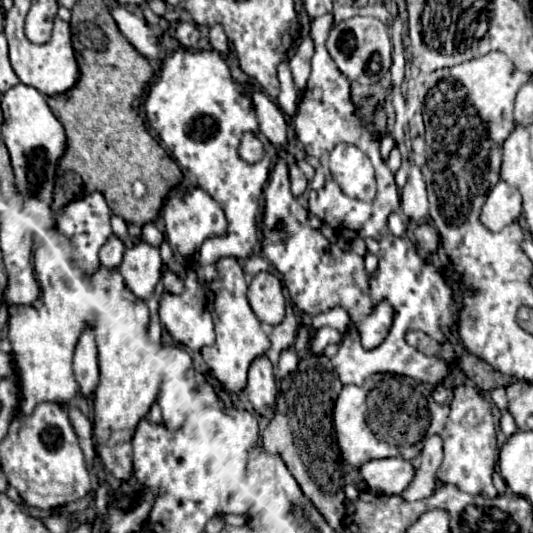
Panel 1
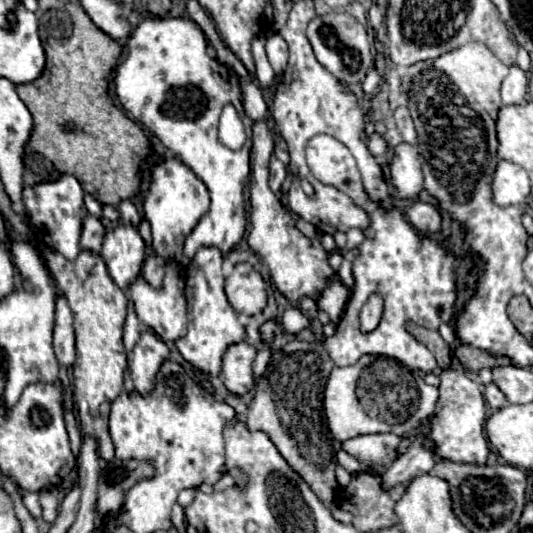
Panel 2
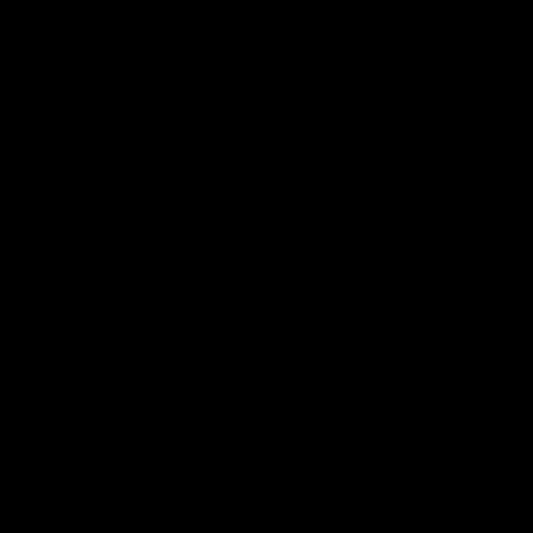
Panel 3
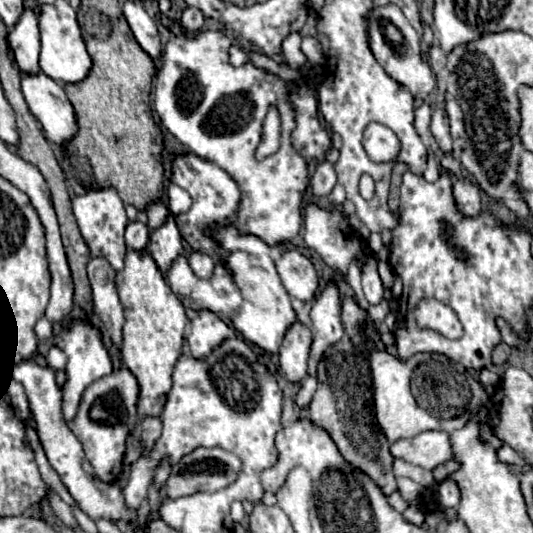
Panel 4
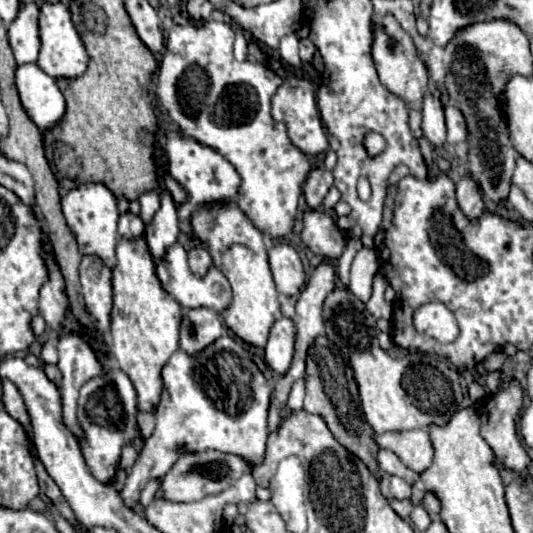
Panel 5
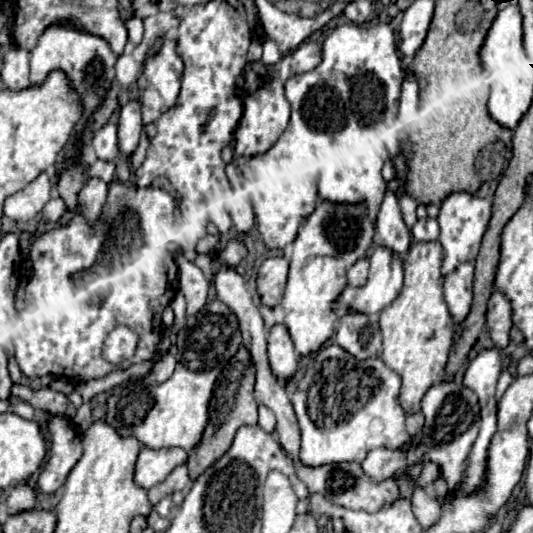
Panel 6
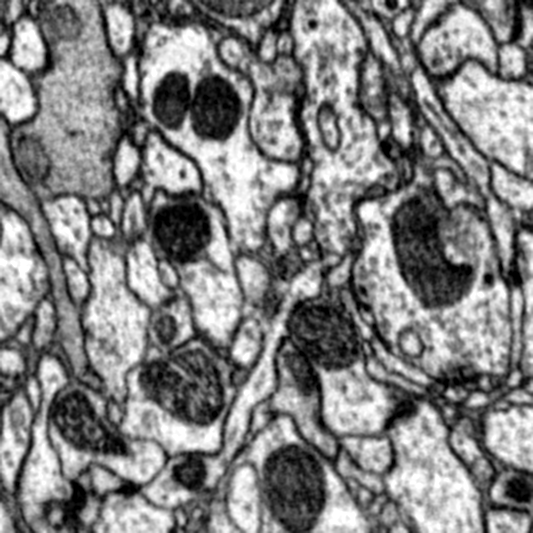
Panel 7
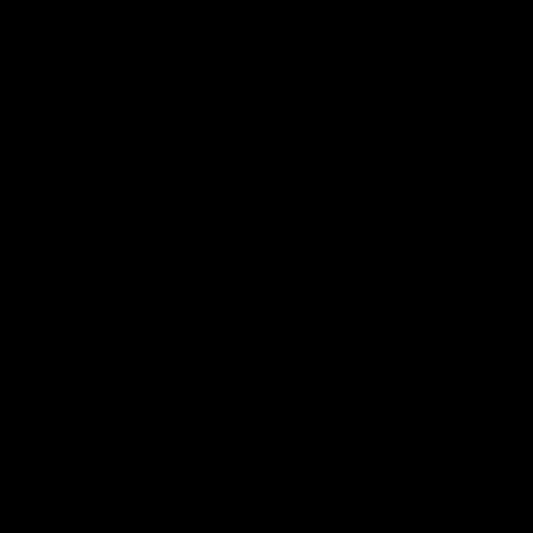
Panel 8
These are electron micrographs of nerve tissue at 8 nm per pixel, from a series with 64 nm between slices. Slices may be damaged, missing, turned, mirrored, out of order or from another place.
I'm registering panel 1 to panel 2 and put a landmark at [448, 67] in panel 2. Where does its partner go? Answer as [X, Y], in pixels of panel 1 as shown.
[465, 72]

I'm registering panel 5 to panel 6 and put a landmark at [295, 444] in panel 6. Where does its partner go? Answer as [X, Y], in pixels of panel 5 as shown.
[266, 430]

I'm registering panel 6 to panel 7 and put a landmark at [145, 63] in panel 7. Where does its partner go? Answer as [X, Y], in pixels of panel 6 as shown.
[394, 59]

